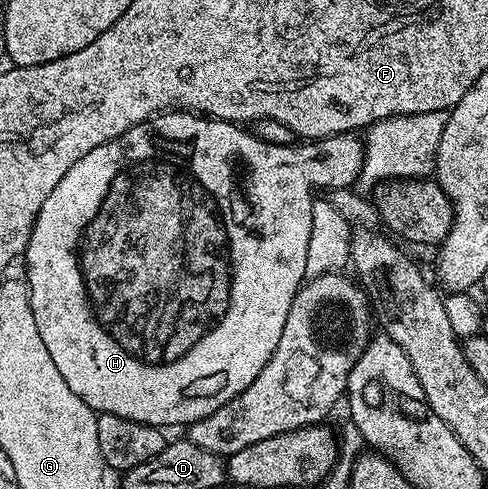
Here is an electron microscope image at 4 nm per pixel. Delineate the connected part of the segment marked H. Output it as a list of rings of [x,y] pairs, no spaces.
[[[186,110],[163,111],[112,142],[104,142],[104,146],[88,150],[88,154],[84,154],[84,158],[80,158],[80,162],[76,162],[64,178],[60,178],[56,190],[44,198],[44,206],[40,206],[24,253],[24,279],[30,287],[30,305],[32,318],[36,318],[36,330],[40,330],[40,338],[44,338],[48,354],[52,354],[52,362],[56,362],[56,370],[60,370],[64,382],[68,382],[72,394],[93,408],[95,413],[111,412],[132,422],[170,430],[173,424],[189,426],[200,418],[210,416],[252,386],[260,370],[268,366],[280,342],[280,334],[284,334],[288,310],[292,310],[292,302],[307,279],[305,262],[308,261],[312,206],[316,199],[315,193],[310,193],[310,184],[353,185],[365,153],[365,143],[353,132],[324,136],[316,146],[306,142],[297,146],[270,145],[258,140],[253,131],[231,121],[215,120]]]

